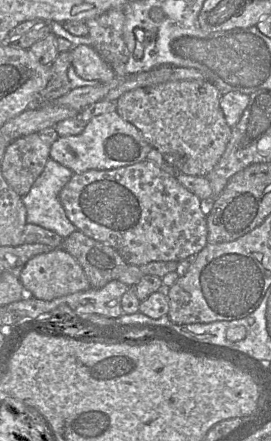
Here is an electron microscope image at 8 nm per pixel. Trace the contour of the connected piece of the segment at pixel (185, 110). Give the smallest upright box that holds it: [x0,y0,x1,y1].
[116,80,232,176]

